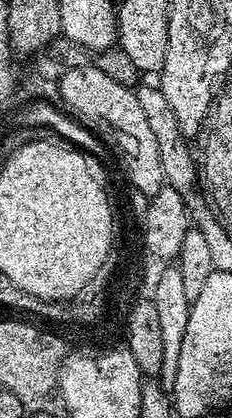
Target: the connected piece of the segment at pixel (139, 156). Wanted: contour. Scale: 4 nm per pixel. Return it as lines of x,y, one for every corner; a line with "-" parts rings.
92,64
64,69
57,89
62,109
90,134
103,139
113,158
115,154
133,189
140,190
143,196
150,196
165,185
161,152
157,152
157,136
153,136
153,131
149,129
149,119
141,109
141,104
137,104
137,96
132,87
117,84
117,80
105,76
105,72

